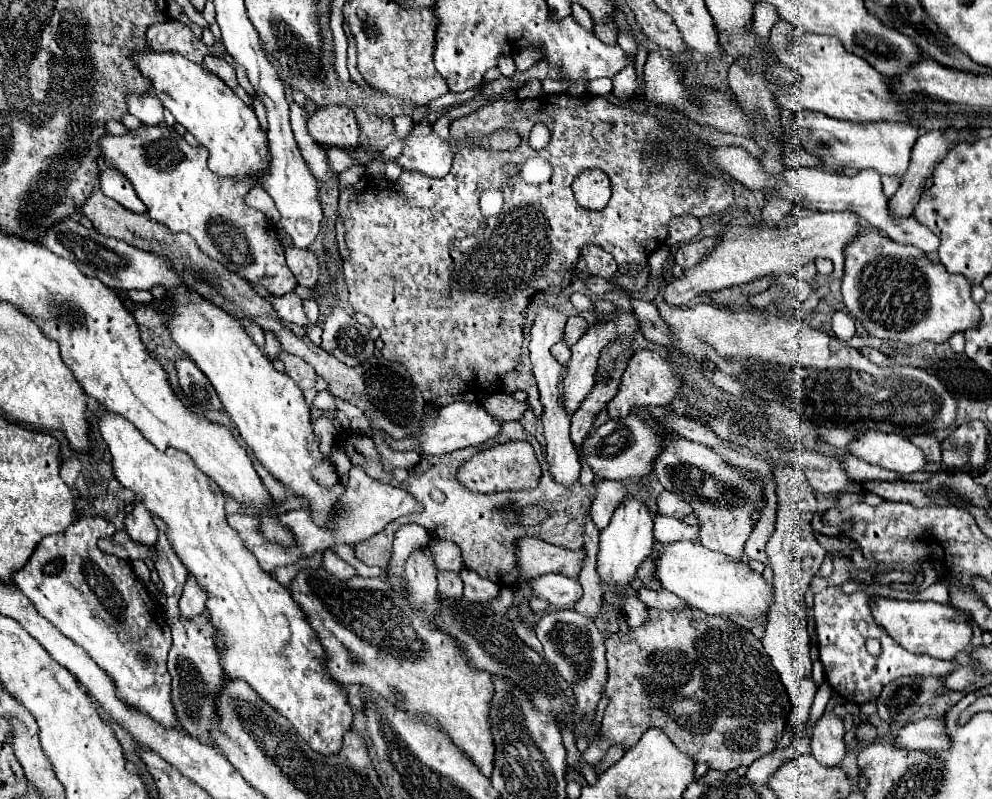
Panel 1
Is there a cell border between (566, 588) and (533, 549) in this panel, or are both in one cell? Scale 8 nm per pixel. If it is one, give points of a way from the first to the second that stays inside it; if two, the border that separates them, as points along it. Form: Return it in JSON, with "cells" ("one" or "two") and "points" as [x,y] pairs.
{"cells":"two","points":[[528,583],[532,579],[537,579],[538,577],[542,577],[542,575],[549,574],[565,575],[571,577],[572,579],[578,580]]}

